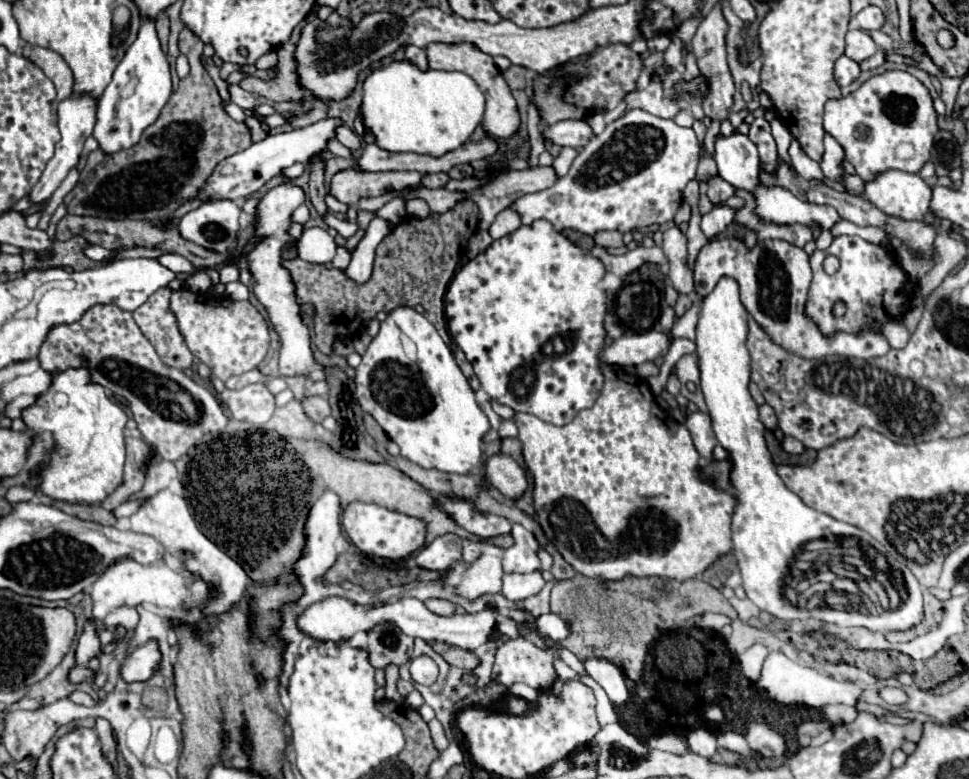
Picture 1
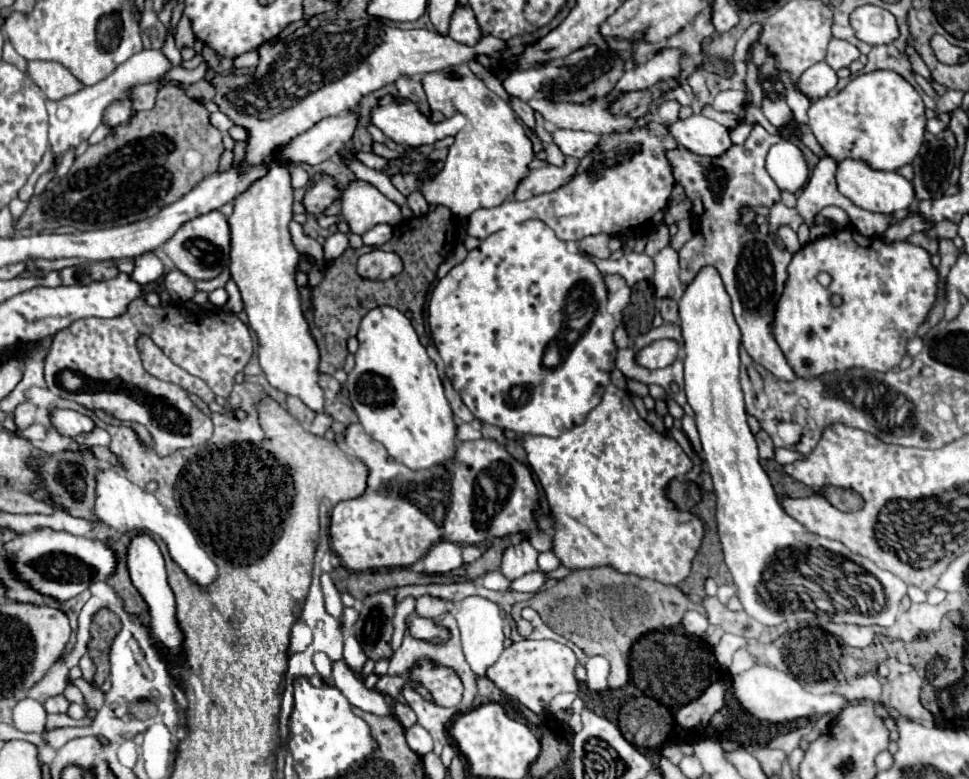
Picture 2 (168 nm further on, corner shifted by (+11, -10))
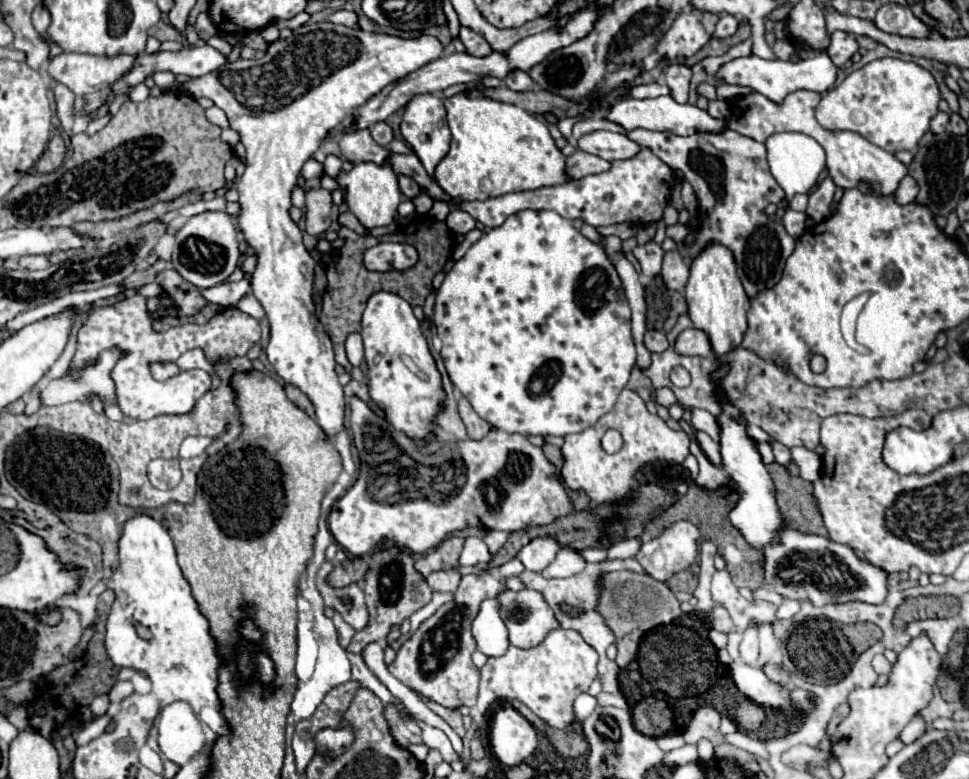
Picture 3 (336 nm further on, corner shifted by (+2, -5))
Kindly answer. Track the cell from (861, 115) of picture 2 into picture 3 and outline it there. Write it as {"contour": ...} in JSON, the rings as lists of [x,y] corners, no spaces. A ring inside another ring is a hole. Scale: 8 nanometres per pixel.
{"contour":[[[881,58],[873,60],[867,66],[851,72],[839,86],[827,90],[821,96],[821,102],[817,106],[817,122],[829,130],[829,132],[857,132],[871,144],[895,154],[901,150],[915,152],[919,146],[919,140],[923,134],[929,130],[931,118],[937,114],[937,104],[939,104],[939,88],[933,76],[921,68],[915,62],[905,62],[899,58]]]}

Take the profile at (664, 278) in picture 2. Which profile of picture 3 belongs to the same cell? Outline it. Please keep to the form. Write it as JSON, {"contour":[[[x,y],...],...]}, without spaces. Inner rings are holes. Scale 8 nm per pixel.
{"contour":[[[679,250],[665,252],[663,258],[663,270],[661,270],[663,282],[671,290],[683,290],[687,280],[689,280],[689,266],[681,260]]]}

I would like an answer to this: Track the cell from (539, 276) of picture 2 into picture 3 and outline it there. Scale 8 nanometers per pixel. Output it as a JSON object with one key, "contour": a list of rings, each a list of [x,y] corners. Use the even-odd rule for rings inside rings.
{"contour":[[[523,210],[507,218],[507,222],[499,228],[485,232],[469,250],[467,254],[453,264],[447,272],[441,288],[437,290],[435,298],[435,326],[437,334],[443,340],[443,362],[453,386],[471,402],[473,410],[487,420],[491,426],[497,426],[505,432],[519,432],[519,434],[539,434],[539,436],[567,436],[573,432],[583,432],[593,426],[603,414],[607,414],[615,402],[619,392],[627,386],[631,368],[635,366],[635,344],[631,336],[631,312],[629,306],[621,304],[619,298],[621,280],[615,266],[607,260],[605,250],[587,240],[569,220],[561,218],[557,212],[551,210]]]}

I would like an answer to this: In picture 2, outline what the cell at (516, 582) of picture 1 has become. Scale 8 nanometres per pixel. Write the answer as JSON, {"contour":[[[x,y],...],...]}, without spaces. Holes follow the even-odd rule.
{"contour":[[[534,571],[534,573],[522,575],[520,579],[512,581],[510,589],[522,591],[522,593],[536,593],[536,591],[542,589],[542,585],[546,585],[546,581],[548,581],[548,573],[544,573],[544,571]]]}

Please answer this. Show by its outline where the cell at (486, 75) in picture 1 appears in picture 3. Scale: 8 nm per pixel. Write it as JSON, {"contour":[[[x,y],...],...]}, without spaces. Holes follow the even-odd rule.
{"contour":[[[467,92],[447,98],[445,110],[451,128],[451,150],[435,172],[437,184],[453,206],[567,182],[565,156],[555,148],[549,128],[539,116],[487,96],[469,98]]]}

